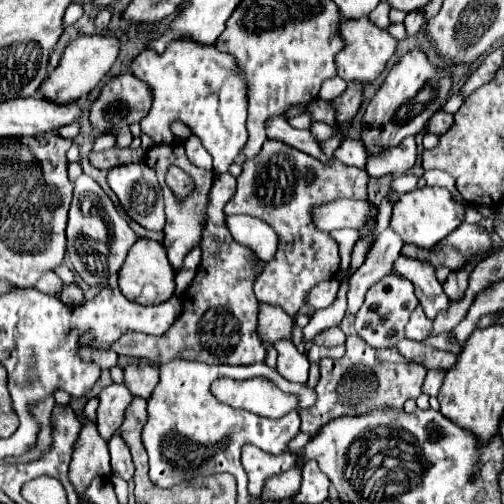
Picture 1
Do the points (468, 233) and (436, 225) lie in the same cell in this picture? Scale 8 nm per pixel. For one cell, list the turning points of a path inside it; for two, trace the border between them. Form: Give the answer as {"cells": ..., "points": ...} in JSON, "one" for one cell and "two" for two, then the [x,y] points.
{"cells":"two","points":[[404,244],[414,244],[428,249],[433,248],[435,244],[444,240],[464,221]]}

